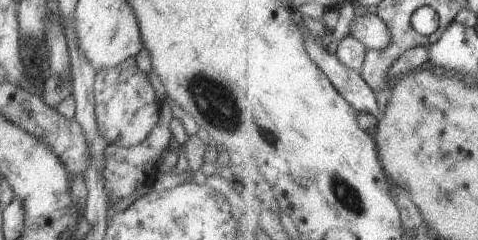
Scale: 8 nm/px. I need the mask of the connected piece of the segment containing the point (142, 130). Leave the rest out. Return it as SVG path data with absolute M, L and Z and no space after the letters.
M126 58L114 67L96 70L93 98L98 131L106 144L123 148L138 145L159 121L160 102L148 76L138 69L134 58Z

